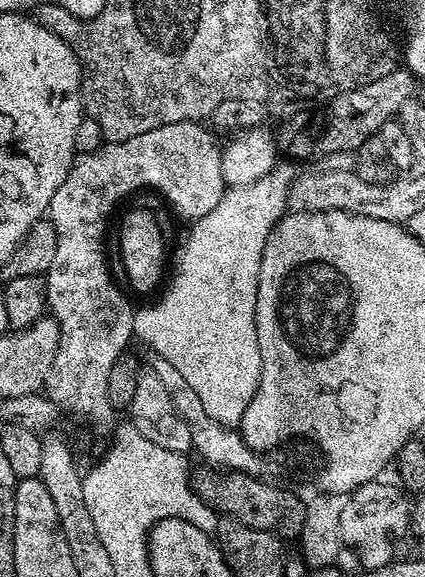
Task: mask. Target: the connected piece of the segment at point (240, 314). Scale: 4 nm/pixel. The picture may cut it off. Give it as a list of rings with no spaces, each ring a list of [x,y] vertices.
[[[279,164],[275,166],[272,172],[268,172],[268,176],[263,176],[261,180],[256,180],[256,184],[240,184],[239,186],[231,186],[226,189],[224,196],[220,196],[220,204],[216,204],[216,208],[212,208],[212,212],[208,212],[208,216],[200,216],[193,219],[191,226],[194,227],[187,232],[186,239],[183,240],[182,247],[178,250],[178,259],[175,262],[173,259],[172,273],[161,291],[161,294],[163,293],[162,299],[159,302],[152,303],[151,306],[141,307],[139,305],[134,311],[133,337],[137,341],[139,338],[144,345],[151,346],[149,349],[153,353],[164,356],[164,360],[168,360],[168,364],[173,364],[184,375],[184,380],[188,380],[188,385],[194,389],[196,396],[200,396],[200,401],[204,403],[204,412],[208,412],[208,416],[212,416],[212,420],[216,420],[221,426],[237,427],[248,408],[250,397],[258,391],[258,377],[262,371],[262,365],[260,364],[260,348],[256,340],[254,313],[256,312],[256,288],[258,287],[258,277],[260,276],[260,260],[264,256],[264,244],[268,244],[268,236],[274,231],[274,225],[287,213],[286,197],[295,177],[296,170],[293,170],[290,166],[285,166],[285,164]]]

